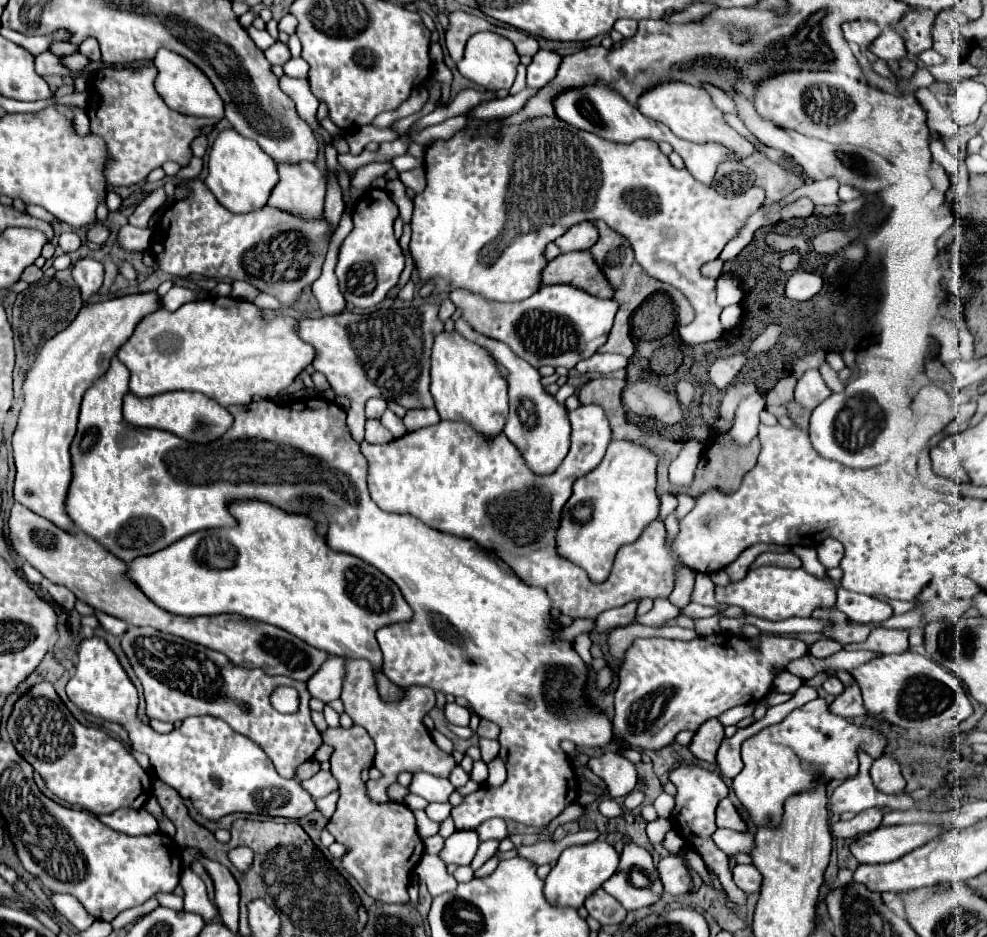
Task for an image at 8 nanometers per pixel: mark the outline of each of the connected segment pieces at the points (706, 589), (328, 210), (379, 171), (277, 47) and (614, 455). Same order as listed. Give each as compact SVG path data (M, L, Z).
M696 574L696 586L694 586L692 602L704 604L704 606L712 606L712 608L718 606L718 604L714 602L714 584L712 584L712 580L710 580L708 576Z
M330 172L328 178L328 192L326 192L326 206L324 206L324 218L328 220L328 226L332 228L332 232L338 228L340 216L344 212L344 202L342 202L342 190L338 186L336 174Z
M374 162L374 164L368 164L364 168L358 168L352 176L352 186L356 186L356 188L360 186L360 188L368 190L368 186L372 184L372 180L376 176L384 176L391 168L393 168L392 164L382 164L382 162Z
M276 42L274 46L270 46L264 54L266 54L266 58L268 58L270 64L280 64L280 66L284 66L284 64L290 60L290 50L288 50L288 46L282 44L282 42Z
M612 440L604 460L592 472L576 480L574 494L564 506L560 528L558 528L558 538L556 538L558 554L566 556L570 562L584 568L592 582L604 582L612 570L612 560L618 548L638 540L646 524L658 518L660 498L656 494L656 466L658 466L658 456L650 452L646 446L640 446L630 440L622 440L622 442Z

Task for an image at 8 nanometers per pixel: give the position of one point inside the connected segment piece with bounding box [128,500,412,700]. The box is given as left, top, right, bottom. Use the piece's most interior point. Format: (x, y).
(274, 567)

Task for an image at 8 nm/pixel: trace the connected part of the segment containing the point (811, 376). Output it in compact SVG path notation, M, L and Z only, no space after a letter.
M806 370L796 384L796 400L800 404L804 404L806 408L816 408L816 404L820 404L822 400L826 400L832 394L832 390L826 386L826 382L822 380L818 370Z

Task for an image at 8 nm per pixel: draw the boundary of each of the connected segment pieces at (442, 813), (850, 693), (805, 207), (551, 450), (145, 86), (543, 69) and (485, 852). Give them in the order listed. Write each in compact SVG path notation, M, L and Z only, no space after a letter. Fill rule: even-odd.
M434 802L434 804L428 804L424 812L428 814L430 820L434 820L434 822L442 822L442 820L446 820L446 818L450 816L450 810L452 810L452 804L450 804L450 802L444 802L444 804Z
M858 684L846 688L840 696L836 696L836 700L828 706L828 710L836 716L842 718L860 718L866 714L866 708L862 704L862 694Z
M798 198L794 204L790 204L790 208L784 208L782 218L794 218L794 216L810 216L814 210L814 204L808 198Z
M464 318L456 320L456 330L464 338L488 348L492 352L492 356L496 358L496 362L500 362L508 370L510 416L508 416L504 434L520 448L520 452L526 458L526 462L528 462L532 472L536 472L536 474L554 472L562 464L562 460L566 458L568 448L570 448L570 422L568 422L566 406L556 402L556 398L550 396L544 390L544 386L540 384L540 378L542 378L540 372L536 368L532 368L526 360L516 356L504 342L492 340L492 338L488 338L484 334L472 330Z
M126 66L126 68L104 68L92 74L92 94L86 106L92 132L102 136L108 146L112 160L106 164L106 178L110 186L132 186L164 162L172 160L180 166L188 166L192 158L190 144L200 136L204 126L212 126L212 118L184 116L170 110L160 100L156 88L156 66Z
M538 50L538 54L532 58L528 66L526 84L532 88L546 86L558 72L558 66L562 62L562 56L552 50Z
M486 840L486 842L480 842L480 848L478 848L478 852L476 852L476 856L474 856L472 864L470 864L472 870L478 870L486 860L490 860L490 858L496 854L498 846L500 846L500 840Z

